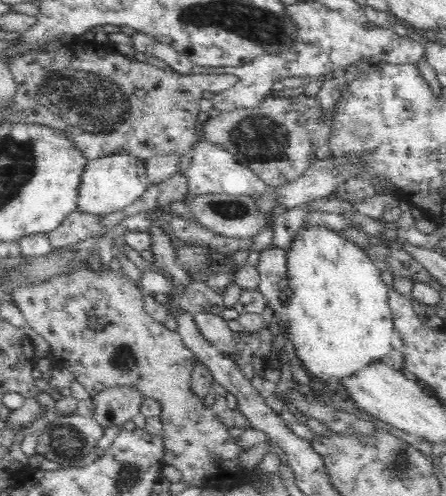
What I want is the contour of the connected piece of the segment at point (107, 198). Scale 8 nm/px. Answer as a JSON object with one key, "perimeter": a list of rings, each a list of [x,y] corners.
{"perimeter":[[[108,156],[87,160],[76,189],[74,209],[82,215],[104,217],[133,207],[150,186],[144,160],[130,156]]]}

